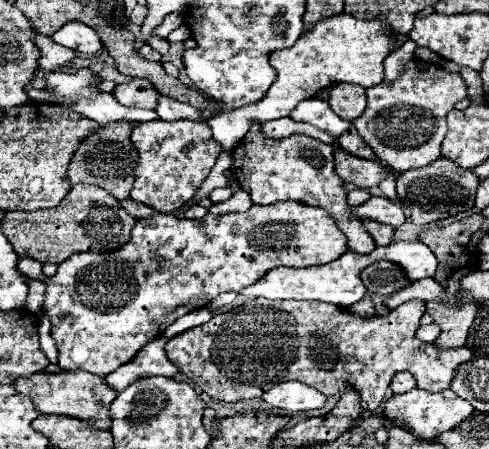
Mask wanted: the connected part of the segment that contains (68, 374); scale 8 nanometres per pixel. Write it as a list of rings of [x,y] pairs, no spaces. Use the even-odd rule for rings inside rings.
[[[62,371],[58,375],[52,373],[34,373],[32,377],[20,377],[14,381],[12,385],[16,389],[16,393],[22,393],[26,397],[32,399],[34,409],[38,413],[56,413],[56,415],[68,415],[68,417],[76,417],[82,419],[86,423],[90,423],[96,429],[110,429],[110,417],[108,417],[108,409],[110,403],[114,401],[116,393],[114,389],[110,389],[102,377],[96,377],[88,371]]]

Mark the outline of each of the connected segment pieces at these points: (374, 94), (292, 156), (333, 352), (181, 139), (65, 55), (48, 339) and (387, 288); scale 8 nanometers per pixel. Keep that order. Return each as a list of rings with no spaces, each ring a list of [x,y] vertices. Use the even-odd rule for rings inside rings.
[[[414,59],[406,65],[398,81],[366,89],[366,97],[366,111],[354,121],[354,127],[384,165],[396,173],[404,173],[408,169],[426,167],[440,157],[440,145],[446,135],[446,115],[458,101],[468,97],[468,91],[458,73],[448,73],[440,65]]]
[[[256,123],[246,133],[246,137],[234,147],[230,171],[238,179],[240,187],[246,193],[250,193],[252,201],[258,205],[292,199],[292,201],[300,201],[300,203],[306,203],[312,207],[322,207],[322,209],[330,211],[336,225],[348,239],[348,249],[354,253],[370,253],[376,247],[374,239],[364,229],[362,221],[348,213],[346,191],[342,189],[344,183],[334,173],[332,153],[334,153],[332,145],[320,143],[306,135],[292,135],[292,137],[286,137],[280,141],[266,139],[260,133],[260,127]]]
[[[252,299],[232,311],[214,315],[206,325],[188,329],[172,337],[172,341],[166,343],[166,353],[174,361],[174,365],[208,397],[226,403],[262,397],[262,393],[266,393],[268,389],[272,389],[282,381],[302,381],[324,395],[334,395],[342,385],[352,385],[362,395],[362,407],[366,411],[374,411],[382,405],[384,393],[394,373],[410,371],[416,377],[420,389],[426,389],[430,393],[440,393],[450,389],[456,369],[462,363],[470,361],[472,353],[466,347],[438,351],[432,343],[418,341],[414,333],[420,325],[422,315],[424,315],[424,301],[408,301],[392,309],[388,315],[362,319],[344,313],[344,309],[332,303]]]
[[[188,119],[180,121],[148,121],[140,123],[130,139],[138,149],[138,165],[136,165],[136,181],[132,187],[132,199],[144,205],[154,207],[160,213],[172,213],[180,209],[190,197],[196,193],[200,183],[208,177],[214,167],[218,155],[222,153],[222,145],[214,139],[202,141],[202,129],[208,129],[206,123],[192,123]]]
[[[36,33],[36,47],[40,49],[40,69],[44,71],[54,71],[58,67],[64,67],[66,63],[70,63],[74,57],[76,57],[76,51],[68,49],[56,43],[52,37],[48,35],[42,35],[42,33]]]
[[[44,315],[42,321],[40,321],[40,331],[38,331],[38,335],[40,335],[40,347],[42,347],[42,351],[46,353],[46,357],[50,359],[50,363],[56,363],[58,351],[56,351],[54,339],[52,339],[52,335],[50,335],[50,321],[48,321],[46,315]]]
[[[392,261],[372,263],[366,269],[366,273],[362,273],[362,281],[370,295],[382,295],[382,297],[390,297],[412,283],[406,277],[406,271]]]

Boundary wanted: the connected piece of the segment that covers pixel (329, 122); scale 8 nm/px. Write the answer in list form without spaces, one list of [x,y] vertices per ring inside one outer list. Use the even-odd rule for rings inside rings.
[[[312,99],[310,103],[300,103],[292,113],[290,118],[296,119],[296,121],[304,121],[304,123],[310,123],[326,133],[330,133],[334,139],[338,139],[348,127],[350,123],[340,119],[326,101],[322,99]]]

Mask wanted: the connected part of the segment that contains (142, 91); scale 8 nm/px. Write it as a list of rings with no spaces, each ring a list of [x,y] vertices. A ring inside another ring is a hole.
[[[132,79],[128,83],[120,83],[114,89],[114,97],[126,107],[142,107],[142,109],[156,109],[158,91],[152,83],[144,79]]]

